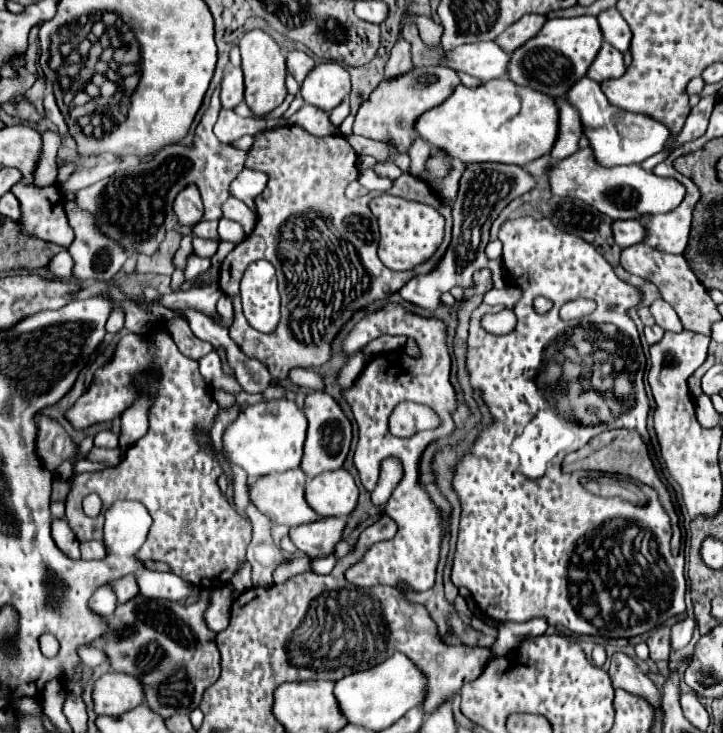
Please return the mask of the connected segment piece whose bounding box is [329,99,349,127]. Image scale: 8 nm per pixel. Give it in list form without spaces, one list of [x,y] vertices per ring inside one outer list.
[[[347,99],[339,107],[335,107],[333,111],[329,111],[329,119],[331,119],[331,123],[335,127],[339,127],[347,115],[349,115],[349,101]]]

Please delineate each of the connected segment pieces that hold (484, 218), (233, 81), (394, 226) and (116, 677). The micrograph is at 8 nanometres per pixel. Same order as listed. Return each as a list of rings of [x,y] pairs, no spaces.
[[[471,163],[461,177],[461,189],[453,203],[453,241],[441,259],[439,267],[429,275],[417,275],[411,279],[399,295],[425,309],[437,311],[441,307],[441,295],[457,285],[471,285],[471,275],[477,269],[489,269],[491,281],[495,289],[503,289],[505,283],[505,269],[501,259],[489,259],[485,255],[485,247],[489,243],[489,229],[495,217],[503,211],[503,207],[513,201],[515,197],[527,193],[535,187],[535,179],[517,165],[503,165],[503,163]]]
[[[229,67],[221,81],[221,103],[225,109],[235,109],[243,101],[243,71],[241,67]]]
[[[389,193],[375,197],[369,207],[373,215],[379,219],[379,231],[381,231],[379,259],[389,269],[394,271],[414,269],[439,249],[445,233],[443,231],[445,219],[439,215],[439,211],[423,203],[393,197]]]
[[[107,673],[95,683],[93,701],[97,715],[123,715],[145,703],[143,685],[127,673]]]

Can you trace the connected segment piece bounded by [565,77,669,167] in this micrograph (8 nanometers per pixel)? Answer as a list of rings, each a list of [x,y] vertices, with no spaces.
[[[581,77],[575,85],[571,85],[571,91],[565,93],[565,101],[579,111],[583,135],[589,141],[595,161],[603,167],[641,163],[647,157],[659,153],[669,139],[669,129],[659,121],[641,113],[629,113],[619,107],[613,107],[603,95],[599,83],[591,81],[589,77]]]

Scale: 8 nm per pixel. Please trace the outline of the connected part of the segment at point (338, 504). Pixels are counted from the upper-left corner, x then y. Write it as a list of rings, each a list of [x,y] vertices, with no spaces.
[[[337,469],[311,479],[305,499],[321,517],[347,517],[357,507],[359,489],[349,471]]]

